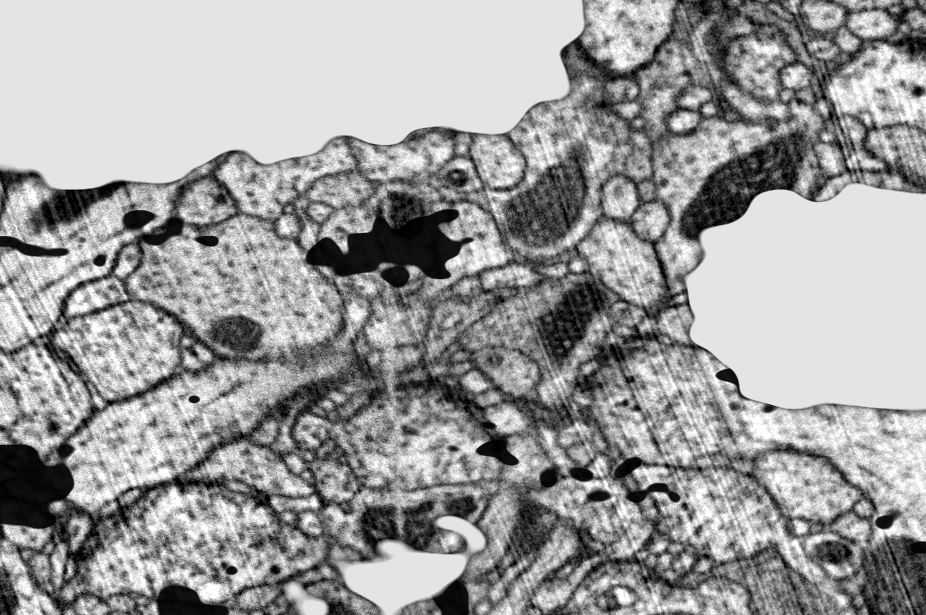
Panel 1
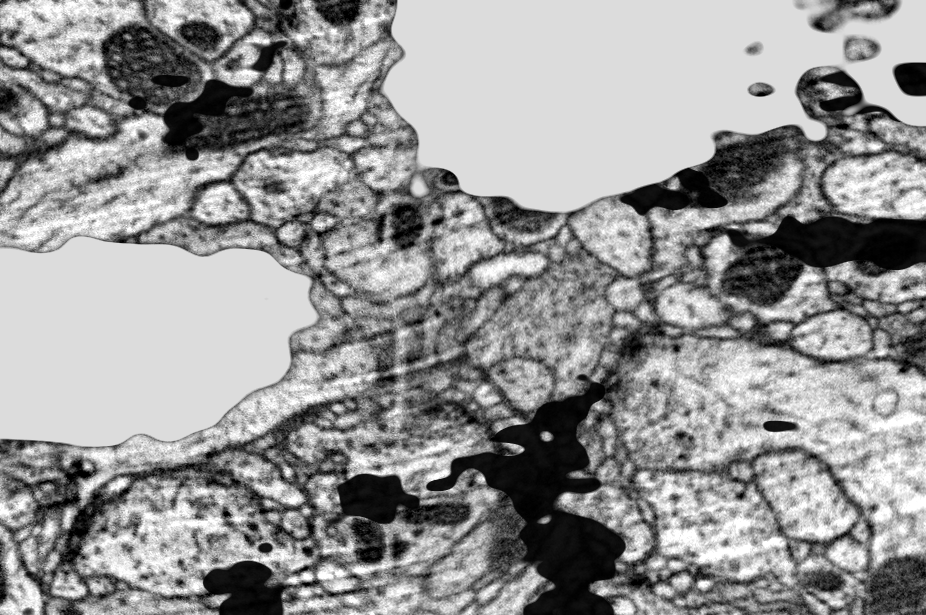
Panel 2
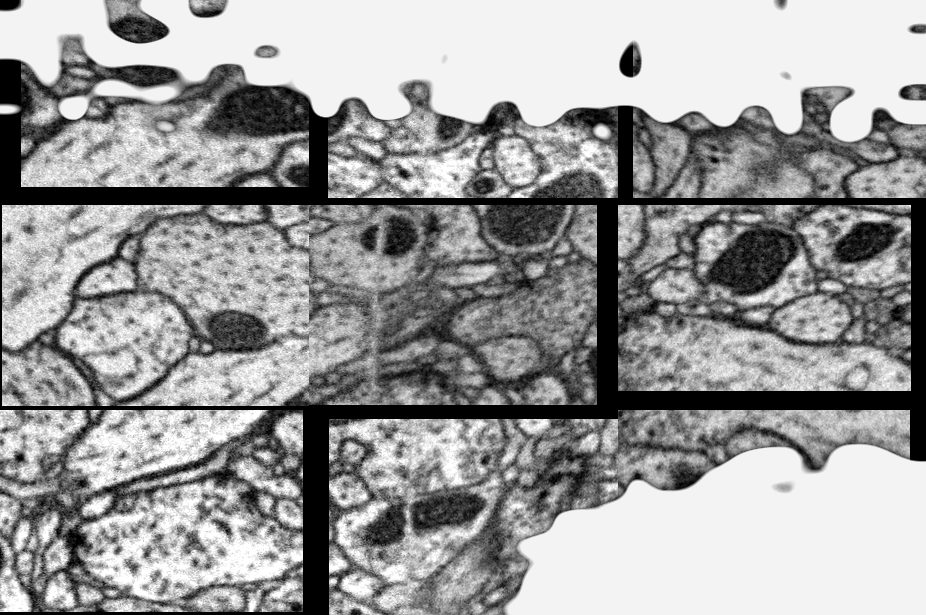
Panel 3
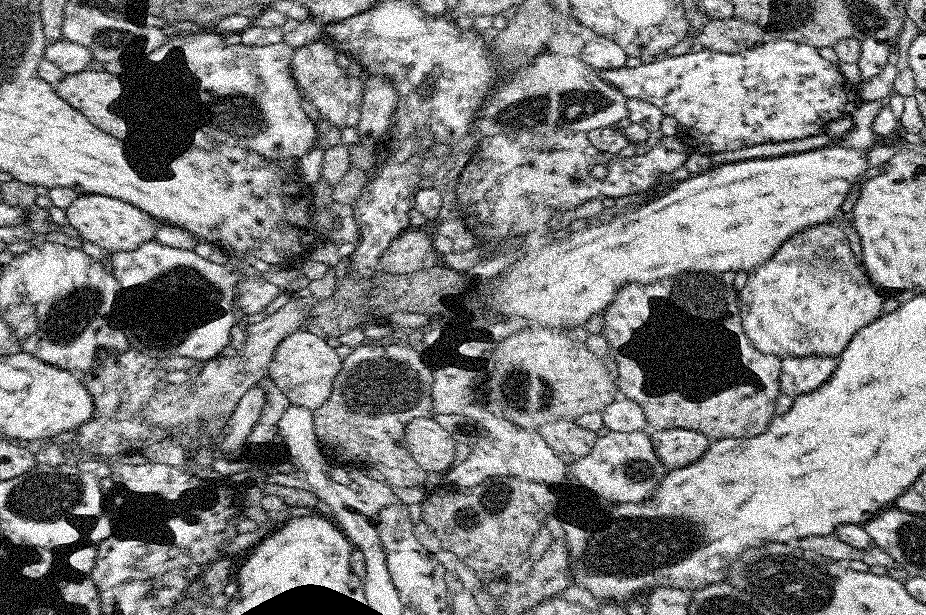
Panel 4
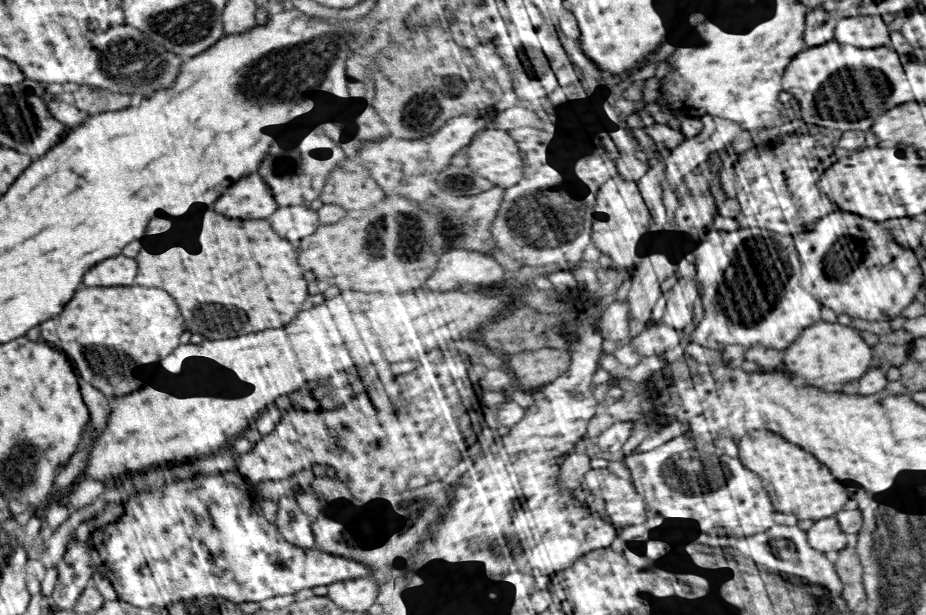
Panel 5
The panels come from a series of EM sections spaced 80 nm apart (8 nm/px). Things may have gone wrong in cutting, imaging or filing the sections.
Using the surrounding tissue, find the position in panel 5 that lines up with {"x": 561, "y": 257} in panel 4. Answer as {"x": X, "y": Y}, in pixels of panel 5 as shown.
{"x": 357, "y": 349}

